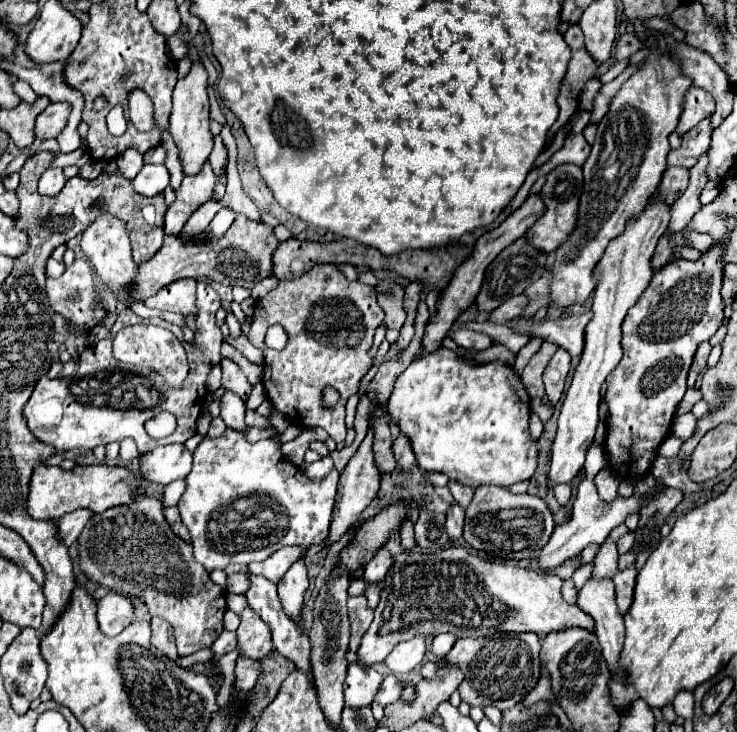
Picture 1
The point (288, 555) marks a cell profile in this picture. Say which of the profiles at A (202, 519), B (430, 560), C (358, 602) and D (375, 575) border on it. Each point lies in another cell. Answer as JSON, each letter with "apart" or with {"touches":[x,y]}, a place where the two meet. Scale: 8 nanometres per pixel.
{"A":{"touches":[276,550]},"B":"apart","C":"apart","D":"apart"}

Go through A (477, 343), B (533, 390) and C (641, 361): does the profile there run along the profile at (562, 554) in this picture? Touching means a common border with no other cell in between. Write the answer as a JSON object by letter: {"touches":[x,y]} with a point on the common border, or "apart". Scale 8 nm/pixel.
{"A":"apart","B":"apart","C":{"touches":[604,450]}}

